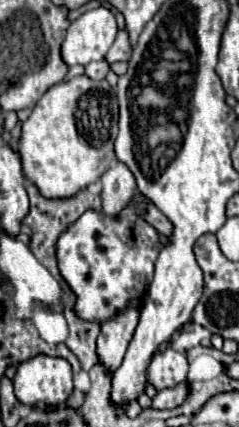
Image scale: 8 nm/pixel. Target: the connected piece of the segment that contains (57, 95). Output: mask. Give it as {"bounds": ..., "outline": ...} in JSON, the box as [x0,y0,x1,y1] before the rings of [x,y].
{"bounds":[19,76,117,198],"outline":[[[75,76],[73,80],[59,82],[49,88],[43,98],[35,104],[31,116],[23,122],[19,140],[19,156],[23,164],[23,176],[33,182],[45,198],[71,198],[85,190],[89,184],[99,180],[103,172],[115,162],[113,142],[117,138],[117,98],[107,80],[91,82],[87,76]]]}

